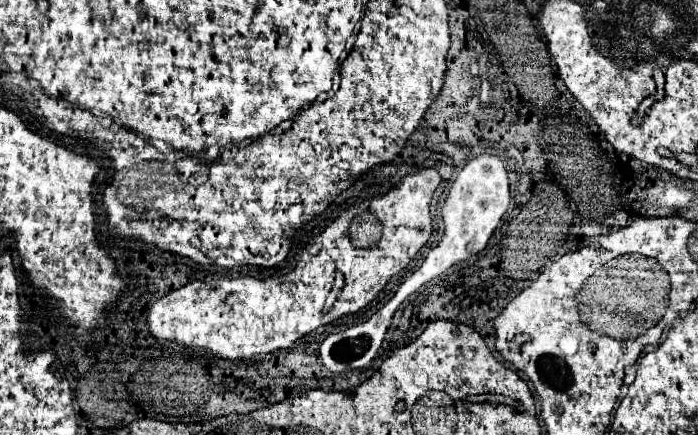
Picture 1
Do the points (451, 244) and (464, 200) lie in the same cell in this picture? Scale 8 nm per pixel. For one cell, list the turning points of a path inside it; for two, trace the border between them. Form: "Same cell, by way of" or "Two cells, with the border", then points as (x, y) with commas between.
Same cell, by way of (458, 222)

